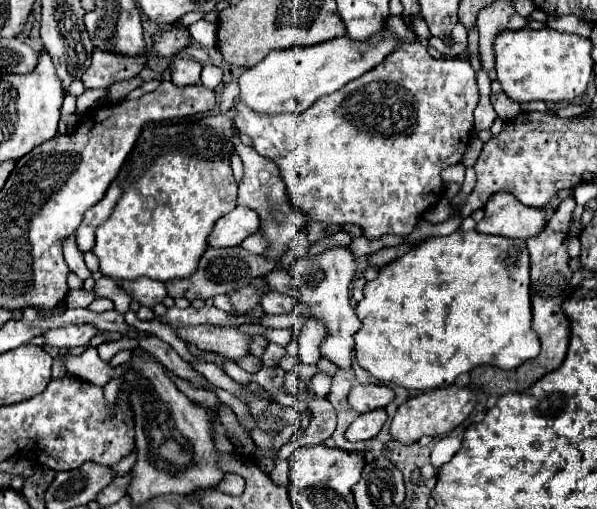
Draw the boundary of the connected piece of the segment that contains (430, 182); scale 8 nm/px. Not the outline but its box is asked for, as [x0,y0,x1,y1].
[236,42,478,238]

